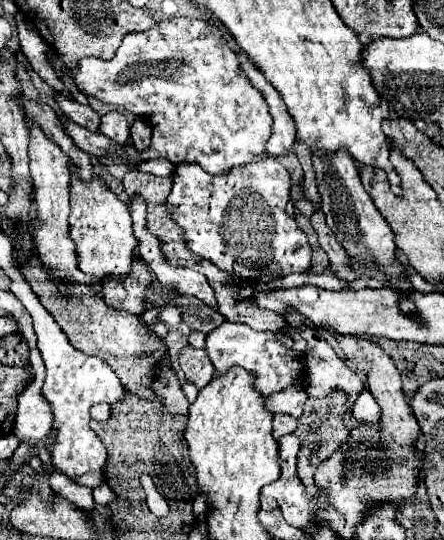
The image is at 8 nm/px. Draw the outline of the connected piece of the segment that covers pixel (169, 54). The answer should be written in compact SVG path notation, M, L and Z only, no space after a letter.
M171 17L147 31L129 33L121 41L113 59L103 61L97 57L85 57L77 69L69 71L69 75L85 95L93 95L109 105L119 105L131 115L151 117L153 139L151 147L141 153L145 159L163 157L173 165L199 163L209 173L221 173L255 161L255 157L265 153L265 143L271 137L273 119L269 115L269 105L259 89L251 85L227 39L217 27L203 19Z

